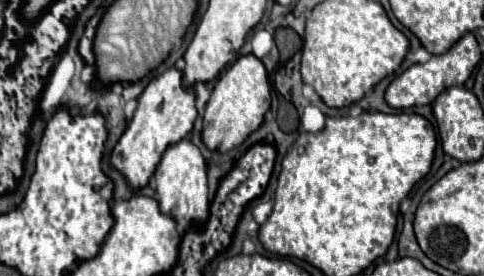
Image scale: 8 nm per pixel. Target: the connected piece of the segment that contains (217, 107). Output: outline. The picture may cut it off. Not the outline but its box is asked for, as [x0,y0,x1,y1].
[202,54,270,152]

